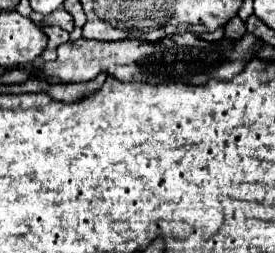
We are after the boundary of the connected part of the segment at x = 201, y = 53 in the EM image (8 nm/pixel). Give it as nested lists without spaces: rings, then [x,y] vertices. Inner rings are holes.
[[[193,32],[171,34],[159,42],[145,40],[119,40],[119,42],[97,42],[79,38],[75,42],[65,42],[59,46],[59,56],[55,62],[45,62],[39,70],[39,78],[59,78],[63,84],[89,82],[99,72],[115,76],[121,82],[183,82],[201,86],[209,80],[231,80],[245,70],[253,58],[253,50],[259,38],[249,32],[239,40],[221,38],[217,42],[207,42]]]

